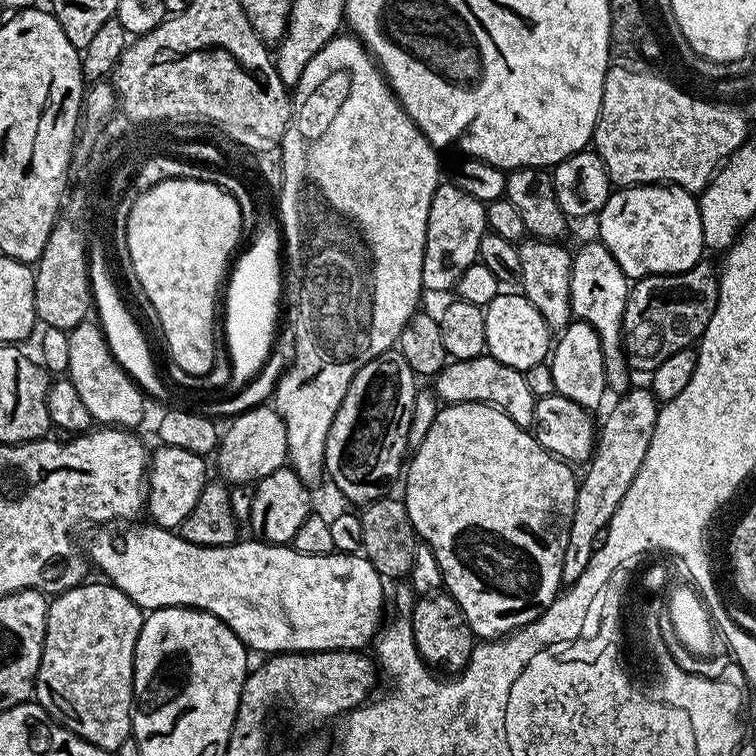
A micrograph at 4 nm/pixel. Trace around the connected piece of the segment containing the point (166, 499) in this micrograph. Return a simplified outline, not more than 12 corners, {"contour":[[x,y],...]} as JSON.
{"contour":[[169,444],[151,453],[146,512],[179,529],[210,479],[209,461]]}

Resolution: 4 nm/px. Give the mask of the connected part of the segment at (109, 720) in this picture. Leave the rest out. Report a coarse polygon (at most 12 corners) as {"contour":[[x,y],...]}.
{"contour":[[112,584],[51,597],[34,700],[116,754],[145,613]]}

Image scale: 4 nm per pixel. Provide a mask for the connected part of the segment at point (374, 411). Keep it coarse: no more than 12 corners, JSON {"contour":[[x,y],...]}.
{"contour":[[399,350],[354,374],[324,451],[350,503],[401,475],[418,391]]}

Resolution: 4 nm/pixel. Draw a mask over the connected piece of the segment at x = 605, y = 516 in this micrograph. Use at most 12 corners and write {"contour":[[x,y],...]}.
{"contour":[[647,387],[617,399],[576,485],[565,585],[590,566],[654,438]]}

